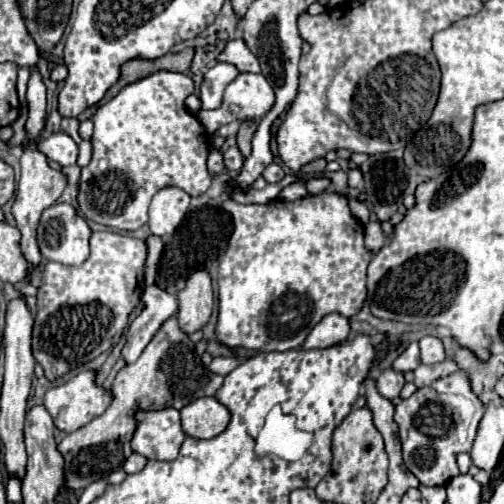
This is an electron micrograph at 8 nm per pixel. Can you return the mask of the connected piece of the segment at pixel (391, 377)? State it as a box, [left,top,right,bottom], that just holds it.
[376,368,406,400]

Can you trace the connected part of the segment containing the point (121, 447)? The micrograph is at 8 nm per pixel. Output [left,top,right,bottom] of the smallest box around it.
[58,318,224,492]

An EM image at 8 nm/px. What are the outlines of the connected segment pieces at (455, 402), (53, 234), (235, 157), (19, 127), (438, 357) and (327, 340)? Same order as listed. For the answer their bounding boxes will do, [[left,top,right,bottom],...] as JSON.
[[394,370,484,486],[38,202,92,266],[224,146,244,170],[8,107,28,146],[420,336,446,364],[304,314,350,350]]

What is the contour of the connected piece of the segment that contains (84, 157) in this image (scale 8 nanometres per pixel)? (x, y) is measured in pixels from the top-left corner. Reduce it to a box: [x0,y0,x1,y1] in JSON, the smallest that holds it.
[78,140,92,166]

